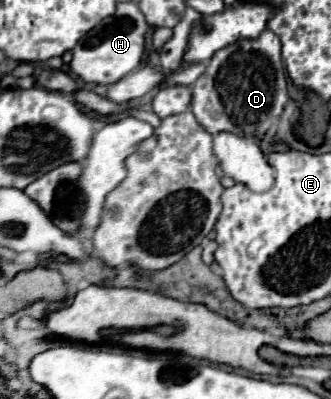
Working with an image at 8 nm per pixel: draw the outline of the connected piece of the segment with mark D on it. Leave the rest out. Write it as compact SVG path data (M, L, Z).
M266 29L258 39L236 41L214 53L206 71L192 85L190 111L198 125L202 125L210 135L226 131L244 137L262 137L288 103L286 87L288 81L280 59L280 39Z

